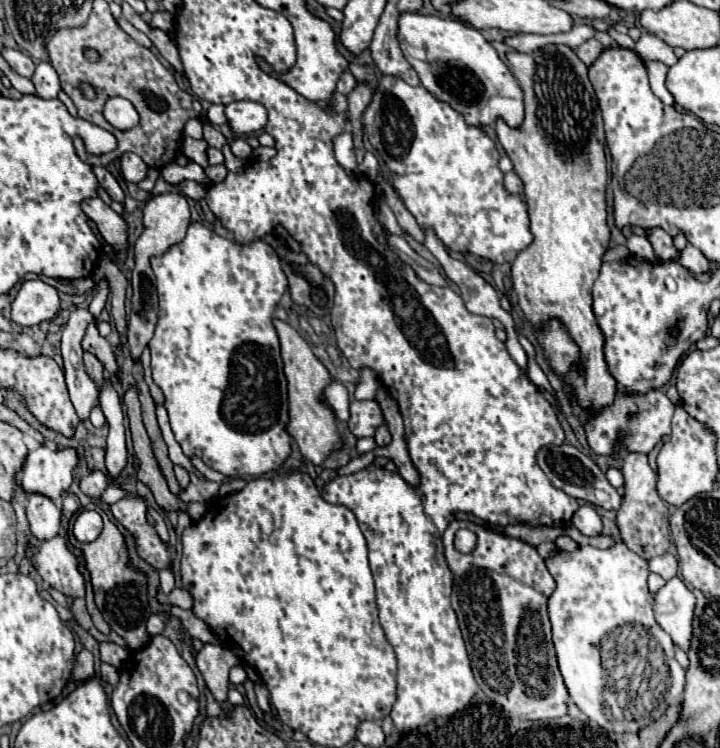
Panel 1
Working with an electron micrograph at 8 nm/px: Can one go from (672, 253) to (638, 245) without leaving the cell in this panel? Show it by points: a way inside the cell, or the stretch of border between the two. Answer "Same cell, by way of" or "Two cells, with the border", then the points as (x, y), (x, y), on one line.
Two cells, with the border (647, 237), (649, 239), (649, 242), (651, 243), (651, 246), (653, 246), (653, 250), (655, 251), (655, 254), (658, 256), (659, 260)

